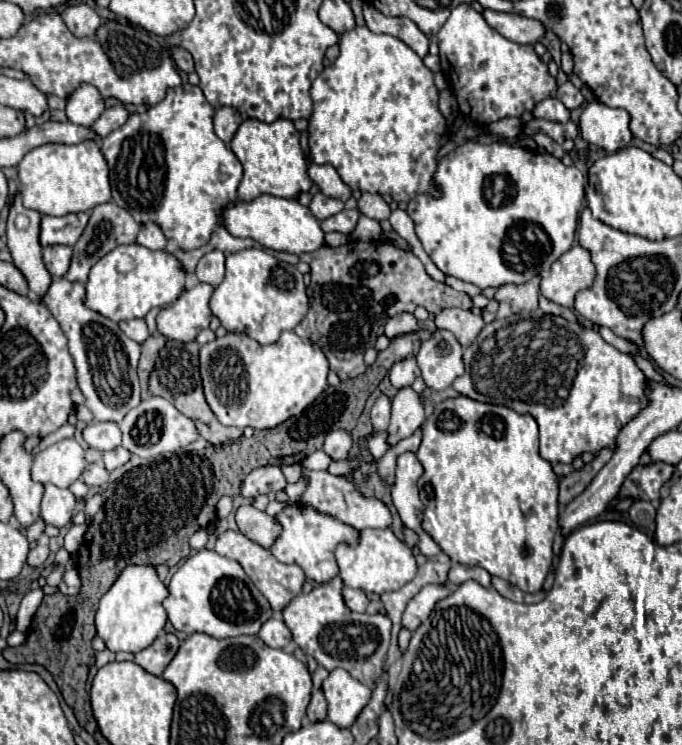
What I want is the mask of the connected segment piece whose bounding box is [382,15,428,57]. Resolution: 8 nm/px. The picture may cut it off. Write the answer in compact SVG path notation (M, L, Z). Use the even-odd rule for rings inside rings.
M382 15L382 33L394 35L400 41L408 43L420 57L426 57L428 55L428 37L410 19Z

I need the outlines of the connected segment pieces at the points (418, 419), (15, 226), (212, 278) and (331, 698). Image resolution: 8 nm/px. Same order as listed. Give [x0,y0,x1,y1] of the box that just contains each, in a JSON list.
[[386,387,424,447],[8,195,52,301],[196,251,224,287],[322,669,372,729]]

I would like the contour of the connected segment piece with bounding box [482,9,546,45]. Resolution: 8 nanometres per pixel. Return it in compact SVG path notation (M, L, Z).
M486 9L482 15L490 27L494 27L500 35L504 35L514 43L532 45L536 41L542 41L546 35L546 27L530 17L522 17L514 13L498 13L490 9Z

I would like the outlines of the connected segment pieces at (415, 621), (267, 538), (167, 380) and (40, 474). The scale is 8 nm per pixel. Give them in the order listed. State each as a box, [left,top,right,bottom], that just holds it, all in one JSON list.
[[402,585,450,631],[236,505,280,549],[150,341,244,445],[32,439,86,489]]

